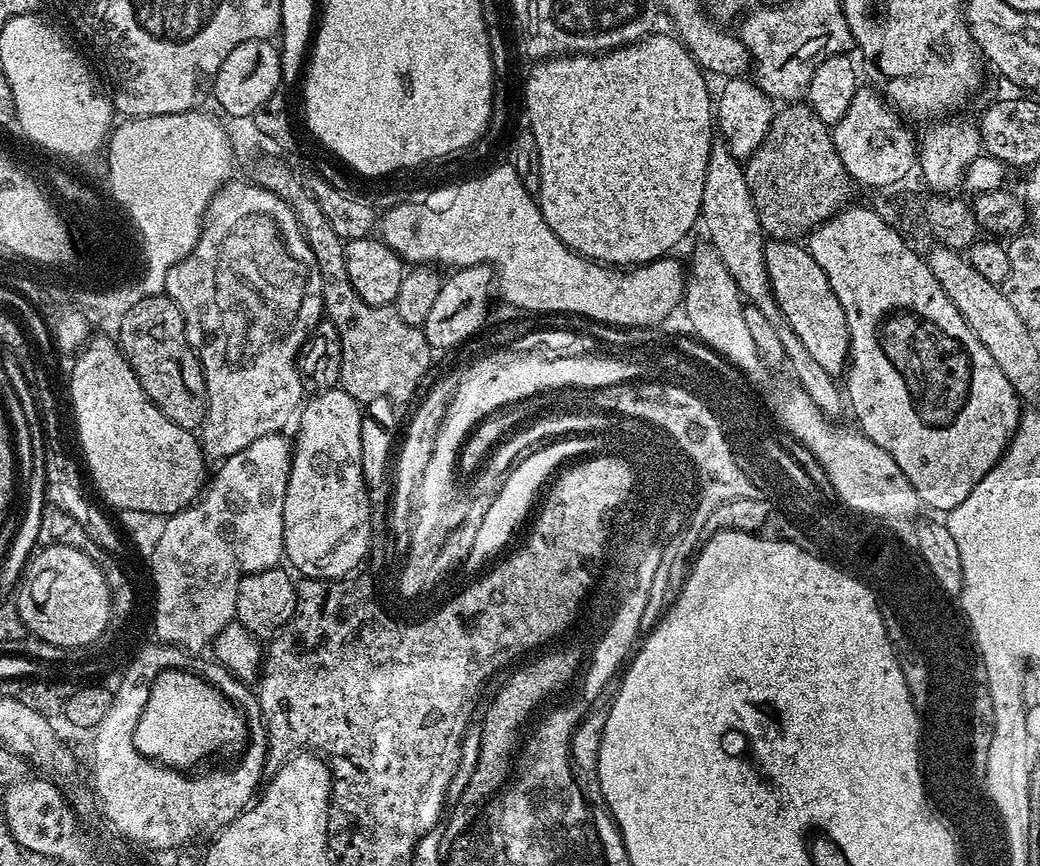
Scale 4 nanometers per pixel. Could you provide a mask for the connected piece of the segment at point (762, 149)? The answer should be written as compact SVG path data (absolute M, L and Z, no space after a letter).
M788 102L781 108L784 109L781 112L779 109L773 115L770 130L766 138L762 138L762 146L758 146L758 150L754 150L754 154L748 157L743 170L761 228L771 239L796 242L853 203L854 181L846 166L842 166L838 150L834 150L829 125L824 124L822 118L818 118L818 114L814 114L814 110L809 108L807 103Z

